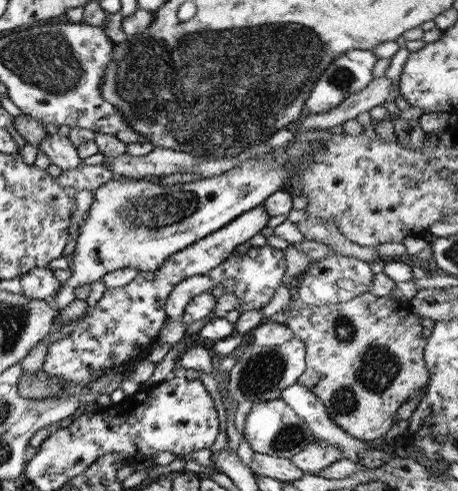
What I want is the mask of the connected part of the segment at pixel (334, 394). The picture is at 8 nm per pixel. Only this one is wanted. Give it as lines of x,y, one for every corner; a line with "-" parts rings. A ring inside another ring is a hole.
296,278
292,280
290,302
281,310
287,316
284,324
292,330
293,338
300,340
305,347
305,368
296,383
321,400
329,418
345,434
357,440
380,442
396,421
397,409
415,396
421,399
426,390
429,373
422,359
426,342
421,337
423,328
419,318
406,313
405,305
398,300
388,296
377,297
369,291
347,302
327,306
298,306
293,303
297,281

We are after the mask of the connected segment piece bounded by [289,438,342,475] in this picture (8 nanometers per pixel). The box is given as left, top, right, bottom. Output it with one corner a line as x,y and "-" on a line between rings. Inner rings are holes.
313,439
305,448
294,454
290,461
302,472
311,475
342,458
342,450
324,440

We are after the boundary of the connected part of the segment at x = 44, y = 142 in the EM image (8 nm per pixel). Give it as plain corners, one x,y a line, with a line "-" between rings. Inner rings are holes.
62,131
47,134
39,142
38,151
41,151
50,164
53,164
61,170
73,170
83,166
81,159
77,155
76,148
69,142

